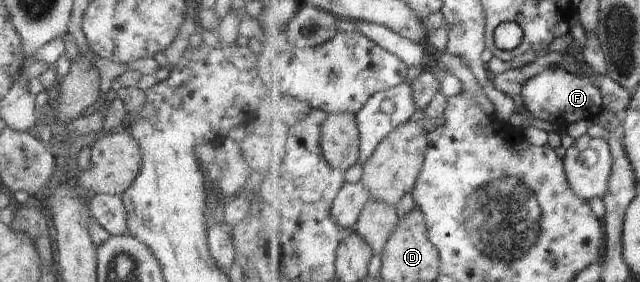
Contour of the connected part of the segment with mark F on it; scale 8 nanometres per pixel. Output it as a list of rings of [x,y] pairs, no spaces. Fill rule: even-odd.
[[[565,68],[550,69],[535,76],[526,86],[523,96],[524,108],[534,118],[559,126],[569,126],[580,120],[595,122],[604,112],[603,94],[589,76],[576,74]]]

